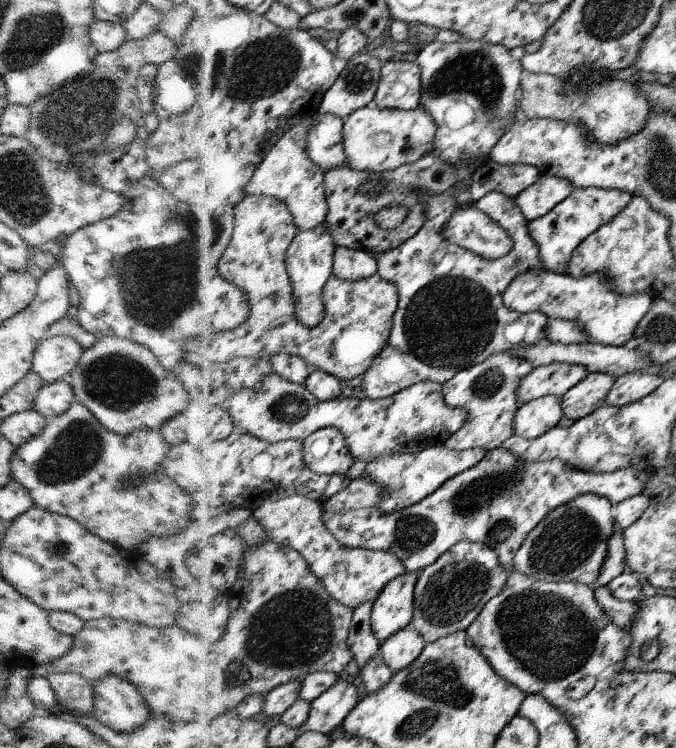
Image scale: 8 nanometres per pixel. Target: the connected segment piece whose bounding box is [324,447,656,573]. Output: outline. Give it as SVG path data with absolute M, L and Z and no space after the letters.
M499 447L488 451L479 465L458 474L435 494L415 506L393 514L384 513L379 507L353 509L342 513L329 511L328 513L325 512L324 521L341 544L348 547L363 547L396 554L404 562L410 573L418 573L428 569L432 564L440 561L440 558L447 554L452 546L464 540L474 543L480 542L485 546L492 547L496 555L499 556L499 562L508 572L511 572L514 566L514 558L530 536L531 531L535 530L536 526L539 526L539 523L555 509L587 493L602 495L615 506L625 499L639 495L645 482L655 472L621 469L614 473L590 473L573 468L570 464L561 462L559 459L524 461L517 459L517 456L510 450Z

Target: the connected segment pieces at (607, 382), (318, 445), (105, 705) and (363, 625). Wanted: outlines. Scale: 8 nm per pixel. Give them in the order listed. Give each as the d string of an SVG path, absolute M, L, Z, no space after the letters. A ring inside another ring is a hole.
M590 372L583 382L560 397L563 416L578 421L605 406L615 382L616 379L610 374Z
M329 427L305 441L305 466L320 475L347 475L357 462L342 431Z
M117 675L94 684L93 694L95 718L115 732L133 732L152 716L136 686Z
M368 602L355 610L355 618L351 627L350 644L355 652L355 660L359 668L364 668L381 652L382 642L376 637L372 629L372 618L375 604Z

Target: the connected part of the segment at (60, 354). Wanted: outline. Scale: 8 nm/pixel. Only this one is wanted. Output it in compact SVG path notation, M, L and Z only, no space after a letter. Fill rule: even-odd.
M55 335L45 338L35 349L32 360L32 371L36 372L44 383L54 383L67 379L78 365L83 349L74 338Z

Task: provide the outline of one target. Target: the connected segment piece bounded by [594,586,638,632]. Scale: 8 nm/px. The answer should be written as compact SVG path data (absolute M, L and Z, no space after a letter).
M607 586L594 587L594 592L599 607L611 619L611 622L629 632L633 616L638 610L638 601L620 601L610 593Z

